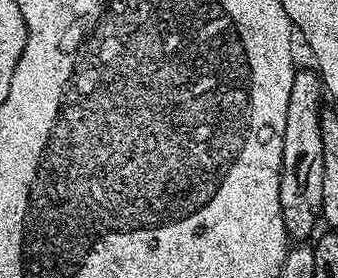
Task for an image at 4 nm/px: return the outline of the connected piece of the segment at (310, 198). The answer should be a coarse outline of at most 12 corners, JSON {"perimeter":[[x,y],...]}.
{"perimeter":[[297,71],[286,106],[280,205],[289,237],[317,231],[322,81]]}

